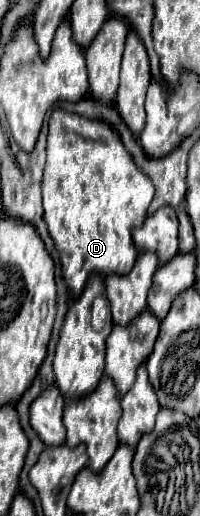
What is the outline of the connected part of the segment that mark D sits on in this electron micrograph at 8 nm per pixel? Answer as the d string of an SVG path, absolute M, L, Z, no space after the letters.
M61 109L53 111L43 175L43 207L49 235L61 257L63 279L75 297L81 295L93 273L105 277L111 273L125 275L133 269L137 249L131 241L131 229L143 225L153 193L151 179L137 169L109 125Z

